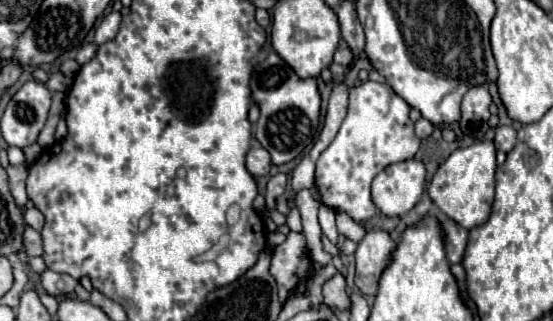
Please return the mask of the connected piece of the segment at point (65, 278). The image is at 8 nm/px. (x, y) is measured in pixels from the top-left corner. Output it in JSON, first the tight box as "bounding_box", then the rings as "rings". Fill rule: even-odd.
{"bounding_box":[41,270,77,296],"rings":[[[45,270],[41,274],[41,286],[51,296],[61,296],[61,294],[67,296],[67,294],[73,294],[73,290],[77,286],[77,280],[71,278],[69,274],[59,274],[59,272],[53,272],[53,270]]]}

